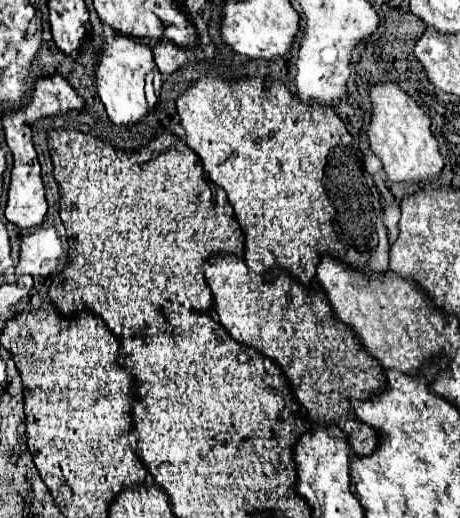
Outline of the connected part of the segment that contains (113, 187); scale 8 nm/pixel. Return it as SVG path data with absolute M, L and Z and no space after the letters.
M57 128L55 132L49 132L47 144L49 144L51 160L53 160L53 166L55 166L53 176L55 176L55 182L59 186L59 192L61 192L61 200L59 200L61 210L59 210L59 214L61 214L63 226L67 230L67 244L69 244L69 262L63 268L63 272L59 272L53 278L53 284L49 288L49 298L51 298L53 306L61 314L65 314L65 316L75 314L77 310L79 312L81 310L93 310L93 314L101 316L105 320L105 324L109 326L109 330L113 334L117 334L117 336L121 336L123 318L143 318L143 320L147 320L147 326L149 326L149 322L165 322L165 312L161 310L161 302L163 300L179 300L187 308L193 308L193 310L199 310L199 312L209 312L213 296L211 296L211 290L209 290L209 286L205 281L203 264L205 264L205 260L209 256L219 254L219 252L243 256L243 232L241 232L241 228L239 228L239 224L237 224L237 220L233 216L233 208L227 202L225 192L223 190L221 192L215 192L217 186L213 186L211 182L207 182L207 176L203 172L203 166L197 166L199 164L197 154L193 150L185 148L183 140L177 138L177 136L173 136L165 128L159 128L155 132L155 138L151 142L143 144L143 148L137 148L137 150L119 150L111 142L105 142L105 140L101 140L97 136L83 134L83 132L77 132L77 130L65 130L65 128Z

